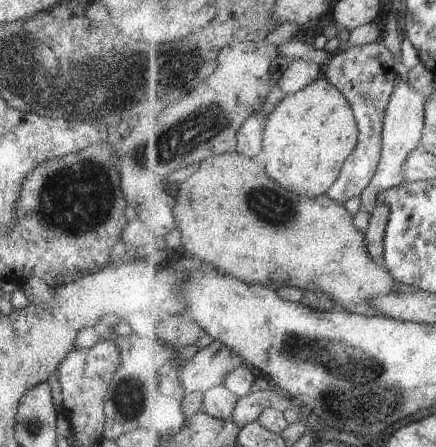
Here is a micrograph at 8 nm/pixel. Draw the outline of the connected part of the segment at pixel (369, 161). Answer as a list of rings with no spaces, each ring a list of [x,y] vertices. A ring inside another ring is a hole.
[[[381,41],[363,46],[341,47],[324,67],[323,76],[347,97],[359,123],[359,145],[345,162],[340,177],[326,193],[341,204],[360,196],[378,171],[383,152],[384,120],[399,78],[394,63],[396,61],[392,51]]]

